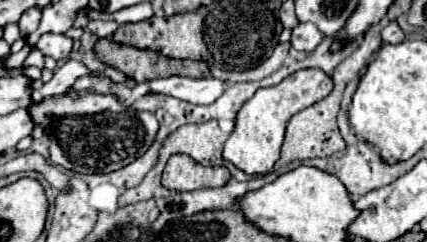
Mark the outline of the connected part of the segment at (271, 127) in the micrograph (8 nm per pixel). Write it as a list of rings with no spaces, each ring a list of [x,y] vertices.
[[[301,69],[289,75],[287,79],[283,79],[279,85],[257,89],[255,95],[249,101],[245,101],[245,105],[237,113],[235,129],[225,141],[223,159],[231,161],[247,175],[265,175],[273,171],[273,165],[279,159],[279,151],[283,145],[287,121],[301,109],[327,97],[331,89],[333,89],[333,81],[321,69]]]

